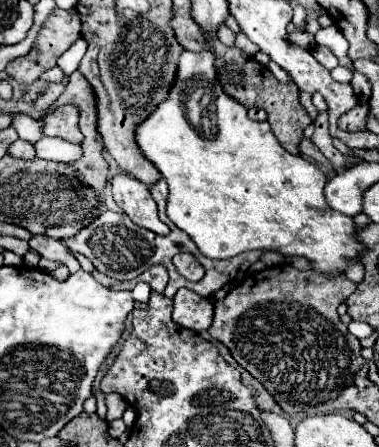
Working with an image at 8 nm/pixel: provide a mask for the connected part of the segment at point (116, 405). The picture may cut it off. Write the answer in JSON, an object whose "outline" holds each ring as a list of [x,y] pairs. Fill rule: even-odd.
{"outline":[[[107,394],[107,398],[105,398],[105,402],[107,402],[107,422],[111,422],[115,420],[115,418],[121,418],[121,414],[123,414],[123,410],[129,406],[119,394]]]}

